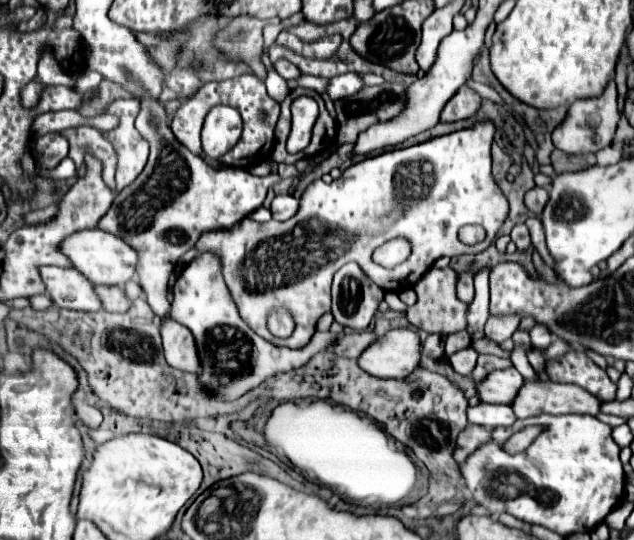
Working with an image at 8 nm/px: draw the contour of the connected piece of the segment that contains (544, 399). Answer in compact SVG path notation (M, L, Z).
M538 378L526 380L518 400L512 402L518 418L530 418L540 414L590 414L600 412L600 400L580 386L540 382Z

